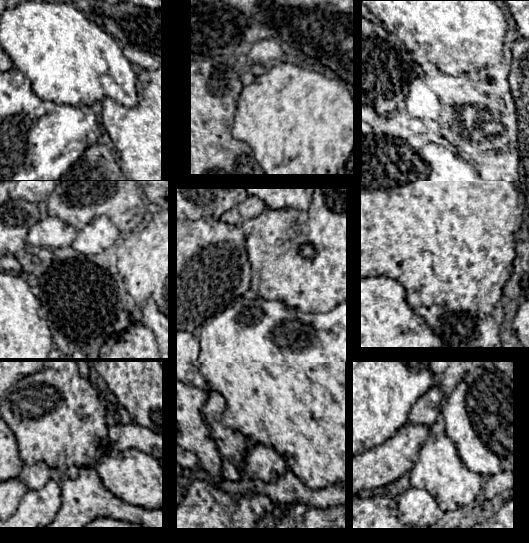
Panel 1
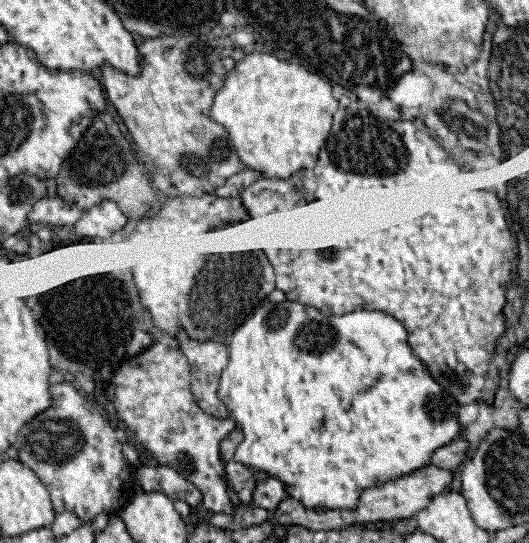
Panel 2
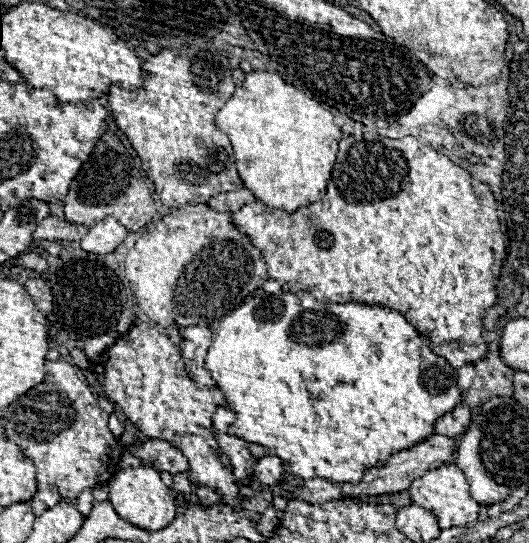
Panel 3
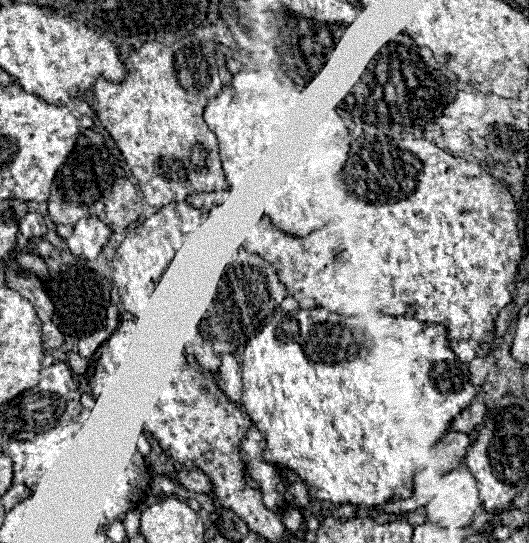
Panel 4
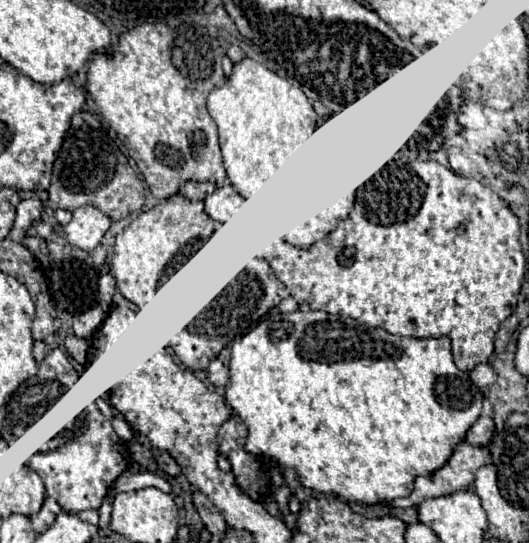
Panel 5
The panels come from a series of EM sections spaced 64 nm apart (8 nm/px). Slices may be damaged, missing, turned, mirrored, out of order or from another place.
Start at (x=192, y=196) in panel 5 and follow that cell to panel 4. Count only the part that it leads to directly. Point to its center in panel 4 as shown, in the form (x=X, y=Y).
(x=204, y=201)

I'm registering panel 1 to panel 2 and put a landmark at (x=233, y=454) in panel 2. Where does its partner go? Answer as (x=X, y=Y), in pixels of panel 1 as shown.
(x=218, y=419)

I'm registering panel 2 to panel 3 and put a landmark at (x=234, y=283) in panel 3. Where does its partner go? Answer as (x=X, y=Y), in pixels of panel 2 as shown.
(x=244, y=293)

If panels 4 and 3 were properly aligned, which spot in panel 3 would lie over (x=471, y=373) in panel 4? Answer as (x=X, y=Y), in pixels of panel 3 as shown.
(x=461, y=374)

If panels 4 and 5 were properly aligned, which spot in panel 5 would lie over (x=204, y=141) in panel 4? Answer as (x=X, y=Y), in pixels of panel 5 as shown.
(x=205, y=129)

